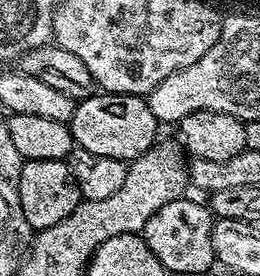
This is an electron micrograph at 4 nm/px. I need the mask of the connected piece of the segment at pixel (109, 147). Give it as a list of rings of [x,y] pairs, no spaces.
[[[93,92],[72,110],[70,122],[73,142],[79,148],[94,155],[110,155],[119,161],[130,163],[147,149],[157,144],[158,122],[143,96],[134,93]]]

